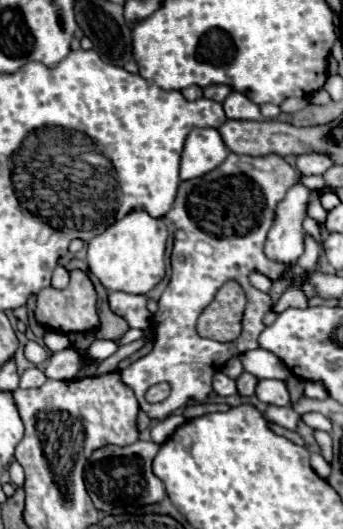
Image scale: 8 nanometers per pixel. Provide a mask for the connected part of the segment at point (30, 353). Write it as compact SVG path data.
M29 341L24 347L24 355L27 360L38 365L47 359L48 352L36 341Z

